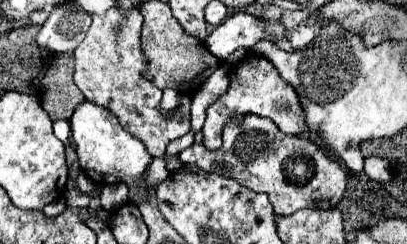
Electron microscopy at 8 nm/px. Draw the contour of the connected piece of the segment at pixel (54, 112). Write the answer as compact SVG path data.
M57 55L39 85L41 105L53 121L71 119L77 105L85 101L73 83L73 55Z

